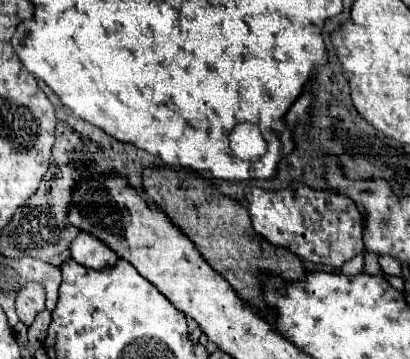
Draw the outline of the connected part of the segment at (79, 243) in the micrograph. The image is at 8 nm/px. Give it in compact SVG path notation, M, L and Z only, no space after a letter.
M79 233L69 245L69 253L73 261L91 269L113 267L119 259L107 245L103 245L99 239L91 237L89 233Z

